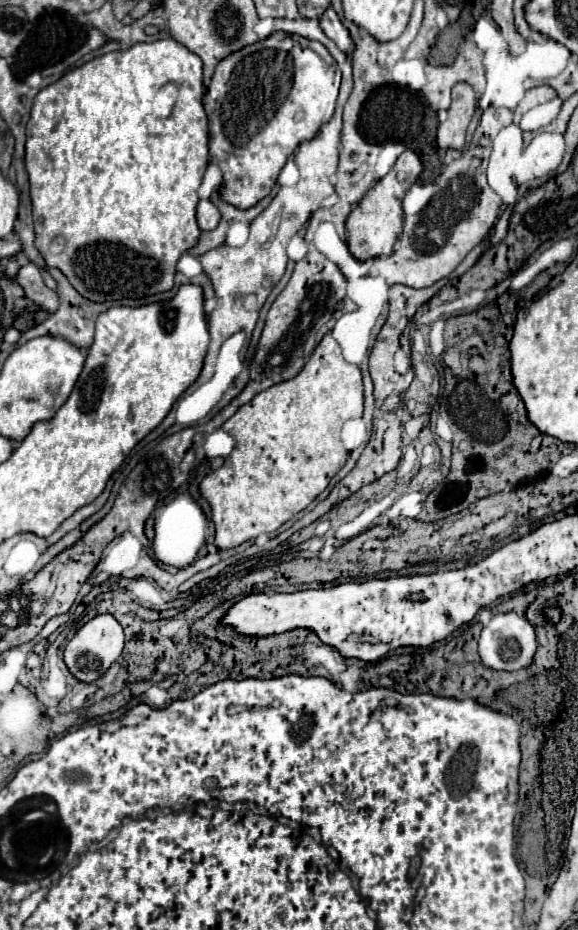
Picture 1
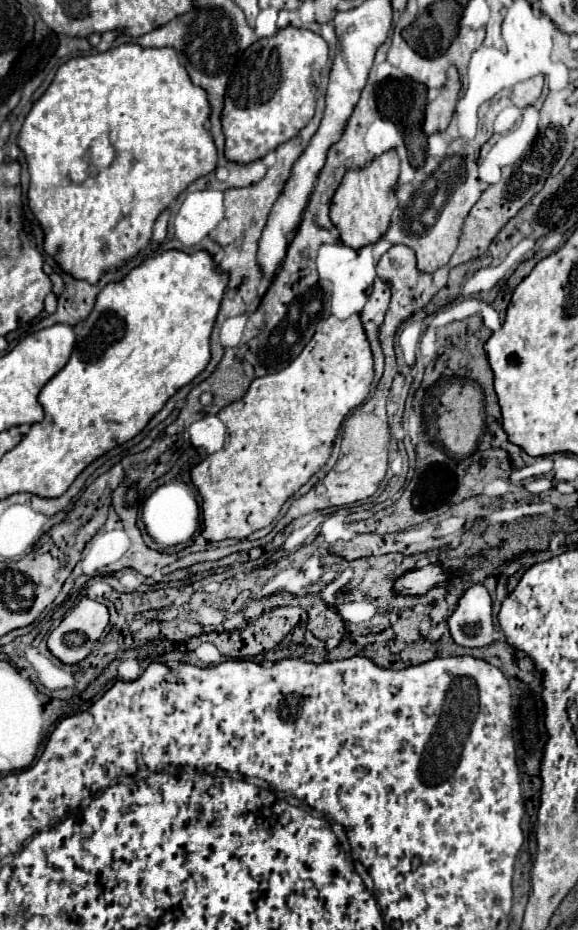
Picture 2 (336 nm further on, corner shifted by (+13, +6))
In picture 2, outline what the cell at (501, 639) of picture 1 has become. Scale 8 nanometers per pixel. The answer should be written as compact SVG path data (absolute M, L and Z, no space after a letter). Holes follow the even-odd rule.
M481 583L471 585L457 601L455 611L447 619L449 633L457 645L485 647L493 633L491 597Z

